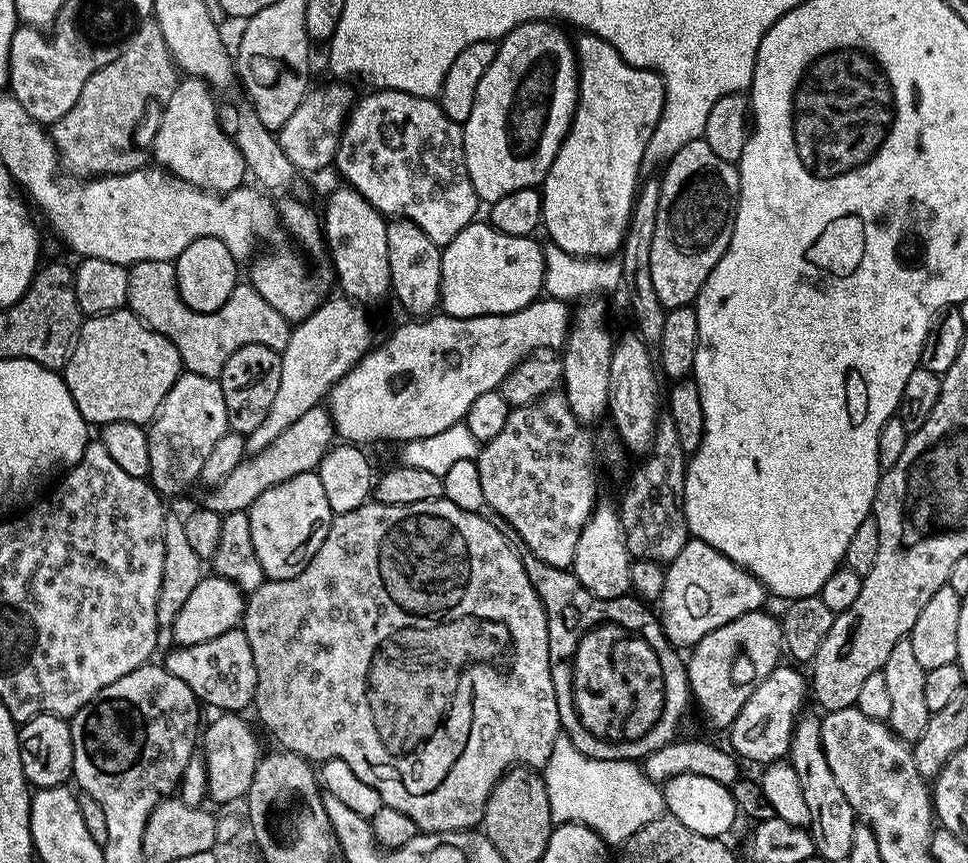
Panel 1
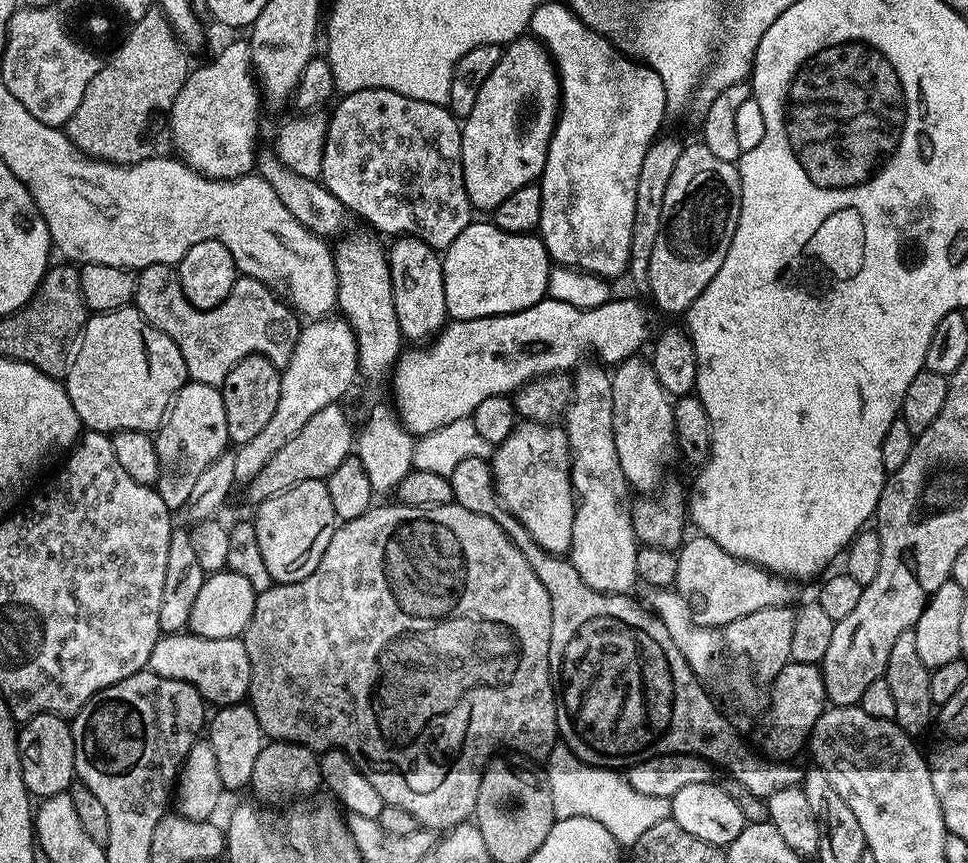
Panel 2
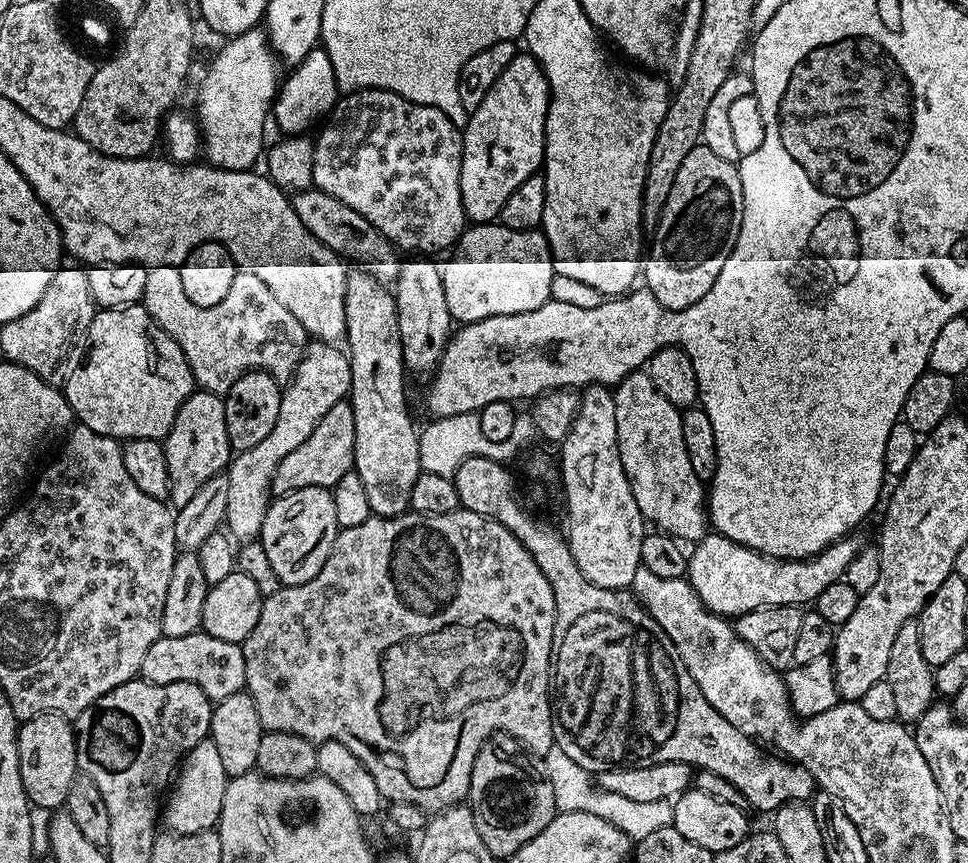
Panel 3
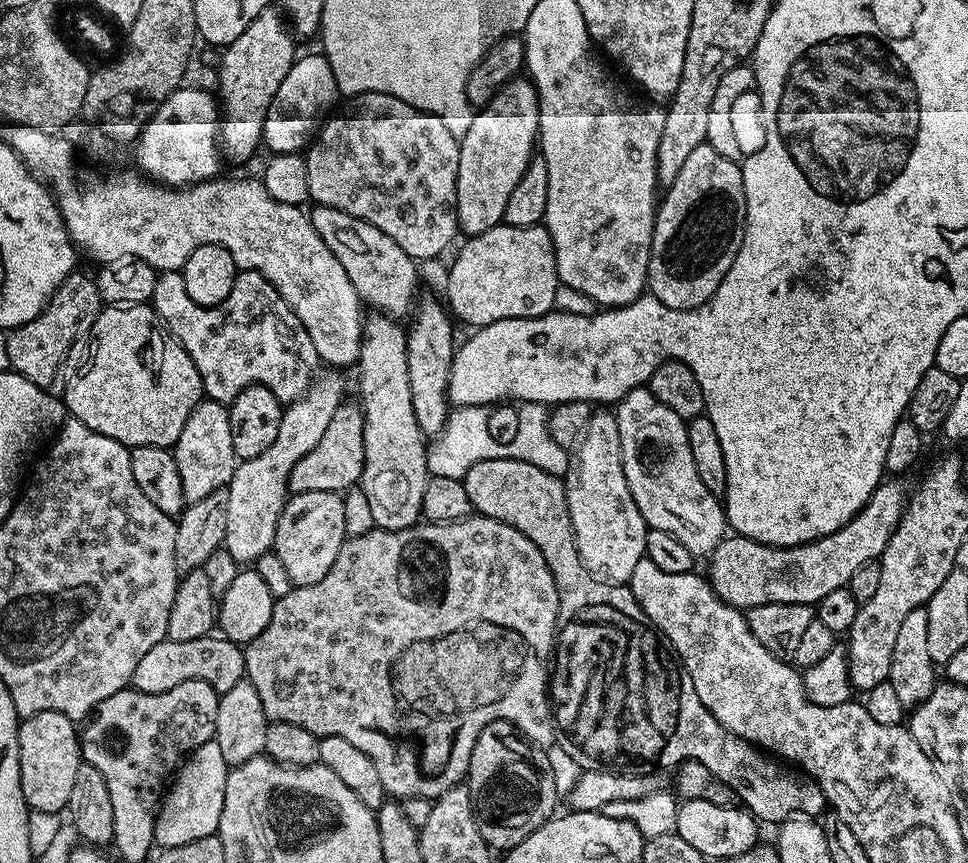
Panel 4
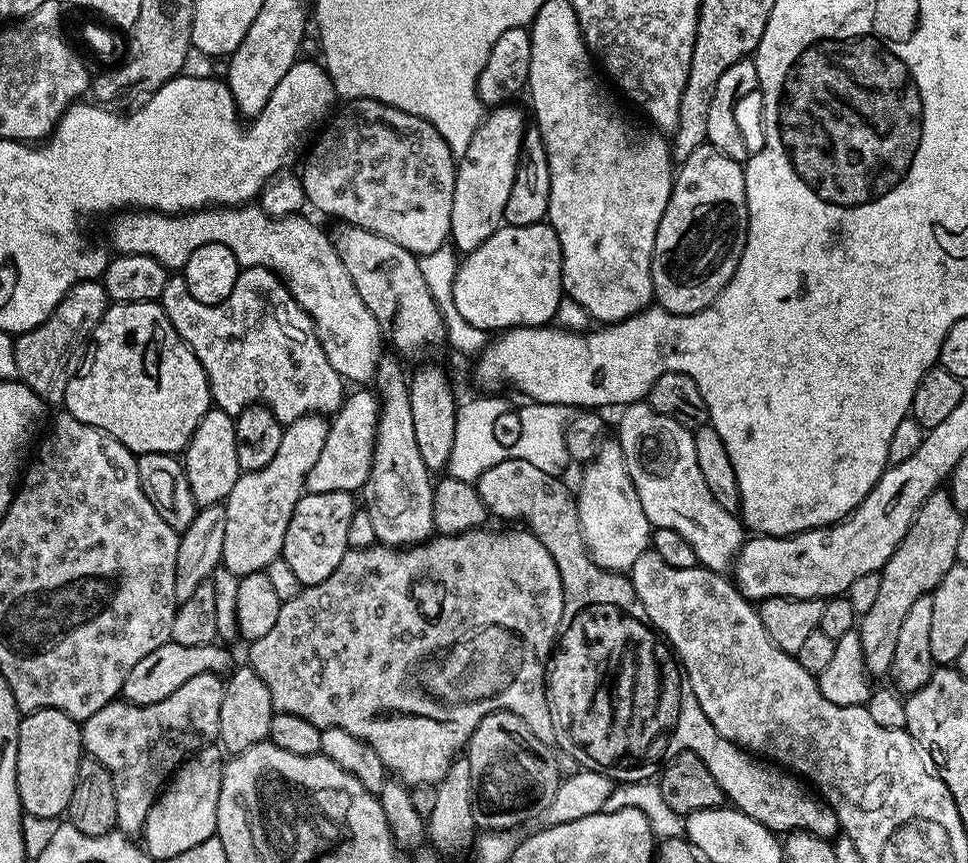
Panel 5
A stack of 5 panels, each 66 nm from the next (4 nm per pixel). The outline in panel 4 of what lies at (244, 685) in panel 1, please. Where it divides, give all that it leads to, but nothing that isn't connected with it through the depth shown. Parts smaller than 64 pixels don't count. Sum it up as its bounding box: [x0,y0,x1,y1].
[131,634,245,694]

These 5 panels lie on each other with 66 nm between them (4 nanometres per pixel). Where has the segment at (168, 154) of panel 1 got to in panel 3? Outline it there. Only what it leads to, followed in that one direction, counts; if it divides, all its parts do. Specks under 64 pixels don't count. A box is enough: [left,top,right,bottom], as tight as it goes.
[195,26,278,172]

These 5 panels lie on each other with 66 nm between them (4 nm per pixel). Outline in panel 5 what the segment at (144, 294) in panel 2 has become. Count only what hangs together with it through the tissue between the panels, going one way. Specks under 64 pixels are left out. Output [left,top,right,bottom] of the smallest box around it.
[159,268,346,425]

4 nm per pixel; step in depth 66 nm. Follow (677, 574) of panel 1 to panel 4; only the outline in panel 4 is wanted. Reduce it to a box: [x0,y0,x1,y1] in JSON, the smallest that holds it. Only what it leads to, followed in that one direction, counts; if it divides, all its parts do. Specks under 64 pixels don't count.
[706,479,906,610]

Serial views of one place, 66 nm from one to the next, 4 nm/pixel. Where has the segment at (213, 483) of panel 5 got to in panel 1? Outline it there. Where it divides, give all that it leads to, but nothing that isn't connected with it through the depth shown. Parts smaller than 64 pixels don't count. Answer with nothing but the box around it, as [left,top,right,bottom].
[146,370,229,498]

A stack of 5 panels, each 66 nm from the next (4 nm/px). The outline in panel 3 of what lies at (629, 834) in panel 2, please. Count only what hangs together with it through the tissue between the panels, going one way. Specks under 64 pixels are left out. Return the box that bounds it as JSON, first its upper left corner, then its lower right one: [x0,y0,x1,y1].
[542,746,672,842]

